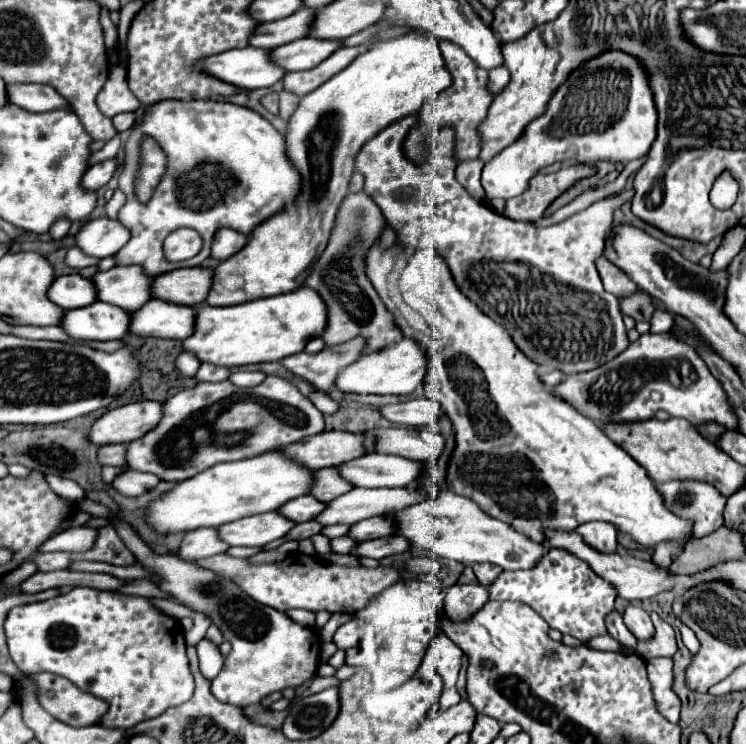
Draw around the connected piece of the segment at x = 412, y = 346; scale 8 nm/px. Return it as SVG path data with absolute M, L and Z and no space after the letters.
M403 338L399 344L393 344L369 356L361 356L357 362L349 364L343 372L339 372L335 388L345 394L411 394L419 384L423 384L427 366L427 354L419 350L419 342Z

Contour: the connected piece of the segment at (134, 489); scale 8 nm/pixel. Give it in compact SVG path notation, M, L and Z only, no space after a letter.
M125 470L123 474L119 474L113 480L113 488L123 494L123 496L141 496L147 490L155 488L159 484L159 478L155 474L147 474L147 472L135 472L135 470Z

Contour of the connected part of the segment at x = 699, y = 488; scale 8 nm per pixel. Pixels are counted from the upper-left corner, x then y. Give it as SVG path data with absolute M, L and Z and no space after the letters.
M671 480L657 484L655 488L675 516L693 522L693 538L707 536L723 524L727 498L713 484L697 480Z

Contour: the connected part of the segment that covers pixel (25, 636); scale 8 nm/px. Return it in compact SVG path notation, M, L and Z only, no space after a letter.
M77 586L67 594L59 594L57 598L45 600L45 602L35 602L35 604L25 604L25 606L17 606L9 612L7 620L5 620L5 636L7 636L7 646L11 648L11 658L17 664L17 668L23 674L37 674L37 672L51 672L57 676L65 676L67 680L71 680L75 686L79 686L81 690L87 690L91 694L95 694L97 698L103 698L108 708L108 725L102 725L107 728L133 728L137 722L155 718L159 714L163 714L167 708L179 706L183 702L187 702L193 696L193 674L189 670L189 660L185 654L185 636L183 636L183 626L177 618L157 610L147 598L143 596L131 596L131 594L121 594L121 592L103 592L103 590L95 590L95 588L87 588L87 586Z

